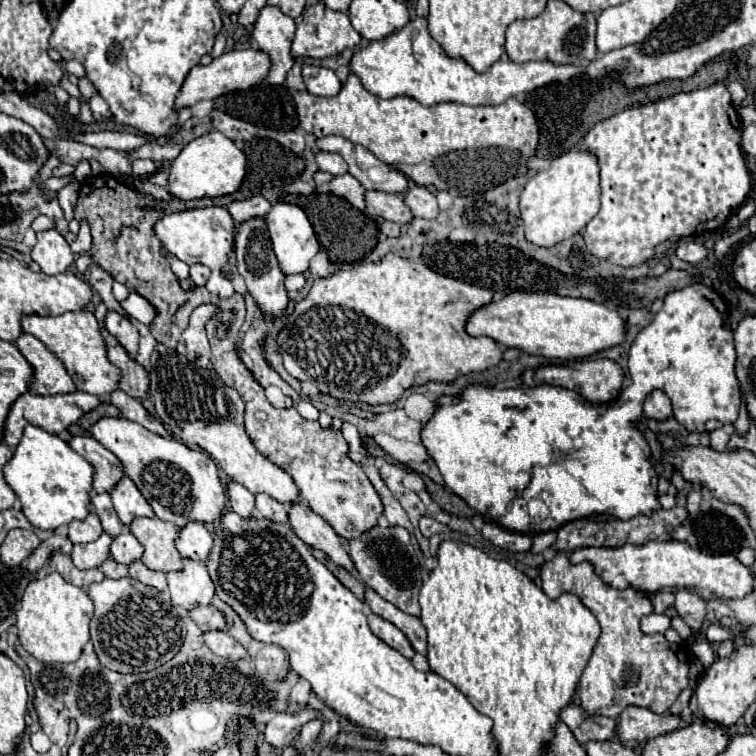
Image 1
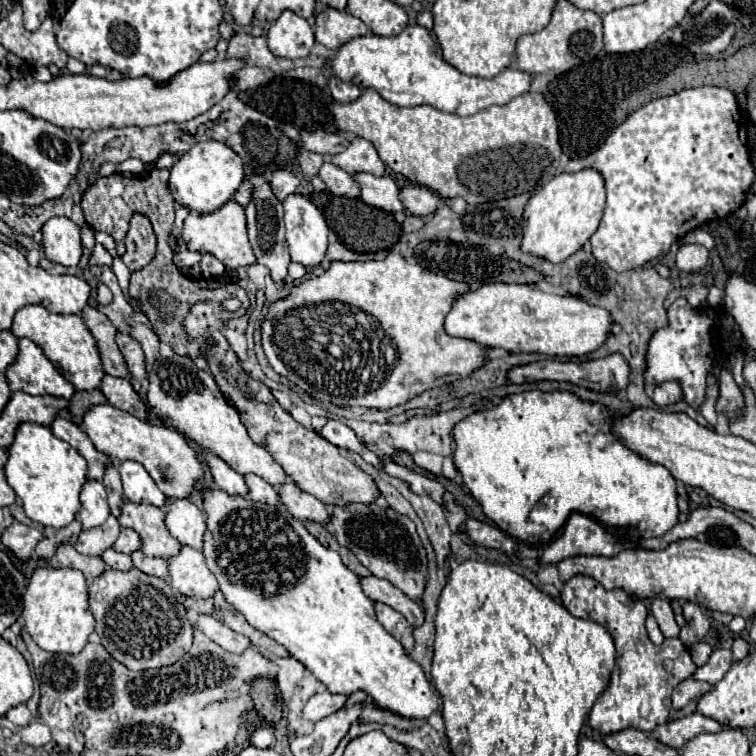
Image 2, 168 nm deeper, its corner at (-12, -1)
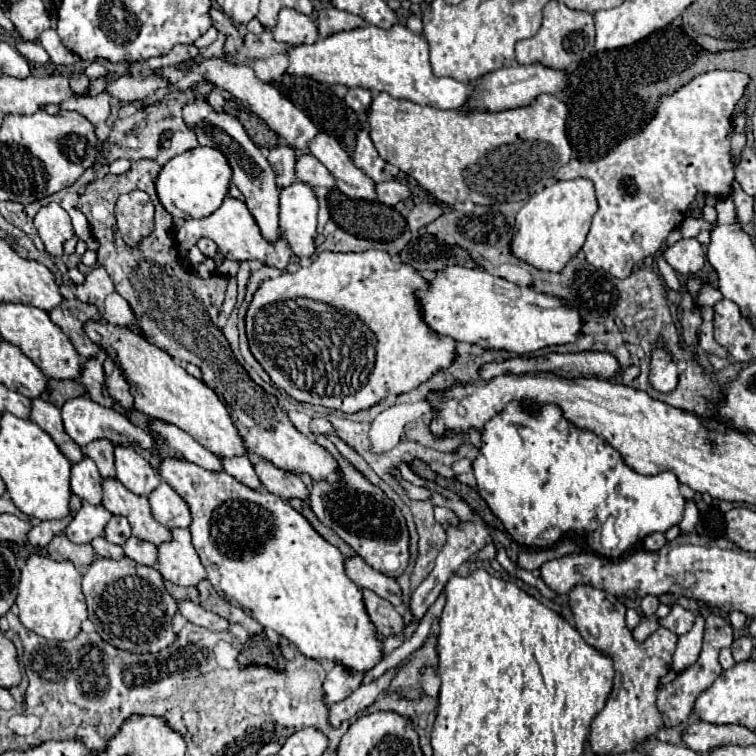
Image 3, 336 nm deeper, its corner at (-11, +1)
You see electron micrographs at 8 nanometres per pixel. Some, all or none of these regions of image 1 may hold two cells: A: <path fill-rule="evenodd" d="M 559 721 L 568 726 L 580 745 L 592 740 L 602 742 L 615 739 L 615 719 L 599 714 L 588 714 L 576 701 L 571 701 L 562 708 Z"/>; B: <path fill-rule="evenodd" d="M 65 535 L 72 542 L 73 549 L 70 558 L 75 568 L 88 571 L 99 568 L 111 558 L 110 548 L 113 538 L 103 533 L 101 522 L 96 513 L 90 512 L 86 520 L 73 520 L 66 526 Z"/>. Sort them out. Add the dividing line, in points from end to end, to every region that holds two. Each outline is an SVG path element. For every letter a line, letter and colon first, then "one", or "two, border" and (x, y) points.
A: one
B: two, border (103, 533), (91, 542), (75, 543), (73, 545)

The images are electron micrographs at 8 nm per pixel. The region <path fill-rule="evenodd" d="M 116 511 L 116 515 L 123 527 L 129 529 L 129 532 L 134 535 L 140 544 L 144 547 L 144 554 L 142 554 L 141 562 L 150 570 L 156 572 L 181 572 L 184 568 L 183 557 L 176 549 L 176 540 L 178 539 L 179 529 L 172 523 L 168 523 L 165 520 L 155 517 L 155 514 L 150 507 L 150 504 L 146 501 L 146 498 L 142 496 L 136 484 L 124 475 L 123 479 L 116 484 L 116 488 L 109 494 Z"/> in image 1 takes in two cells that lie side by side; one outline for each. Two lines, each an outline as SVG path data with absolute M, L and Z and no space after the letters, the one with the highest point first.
M126 475L116 484L116 488L112 490L109 496L111 496L116 515L120 519L120 522L122 522L124 528L128 527L138 517L155 517L146 498L142 496L136 484Z
M138 517L126 527L144 547L141 562L156 572L181 572L183 557L176 549L179 529L158 517Z

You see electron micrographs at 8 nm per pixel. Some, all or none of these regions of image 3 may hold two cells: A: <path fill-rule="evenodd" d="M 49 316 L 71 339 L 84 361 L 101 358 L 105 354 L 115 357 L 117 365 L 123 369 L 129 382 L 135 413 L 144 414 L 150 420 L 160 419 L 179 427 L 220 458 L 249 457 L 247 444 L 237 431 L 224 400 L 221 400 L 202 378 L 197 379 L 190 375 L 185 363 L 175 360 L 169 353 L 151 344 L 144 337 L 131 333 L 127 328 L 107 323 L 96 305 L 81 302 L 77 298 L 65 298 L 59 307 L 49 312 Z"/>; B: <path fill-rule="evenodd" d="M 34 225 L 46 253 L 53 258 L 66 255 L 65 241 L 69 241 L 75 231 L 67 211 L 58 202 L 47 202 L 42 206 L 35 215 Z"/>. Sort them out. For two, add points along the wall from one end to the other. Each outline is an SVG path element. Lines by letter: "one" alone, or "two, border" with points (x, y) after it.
A: two, border (102, 320), (87, 321), (83, 325), (83, 330), (99, 344), (105, 353)
B: one

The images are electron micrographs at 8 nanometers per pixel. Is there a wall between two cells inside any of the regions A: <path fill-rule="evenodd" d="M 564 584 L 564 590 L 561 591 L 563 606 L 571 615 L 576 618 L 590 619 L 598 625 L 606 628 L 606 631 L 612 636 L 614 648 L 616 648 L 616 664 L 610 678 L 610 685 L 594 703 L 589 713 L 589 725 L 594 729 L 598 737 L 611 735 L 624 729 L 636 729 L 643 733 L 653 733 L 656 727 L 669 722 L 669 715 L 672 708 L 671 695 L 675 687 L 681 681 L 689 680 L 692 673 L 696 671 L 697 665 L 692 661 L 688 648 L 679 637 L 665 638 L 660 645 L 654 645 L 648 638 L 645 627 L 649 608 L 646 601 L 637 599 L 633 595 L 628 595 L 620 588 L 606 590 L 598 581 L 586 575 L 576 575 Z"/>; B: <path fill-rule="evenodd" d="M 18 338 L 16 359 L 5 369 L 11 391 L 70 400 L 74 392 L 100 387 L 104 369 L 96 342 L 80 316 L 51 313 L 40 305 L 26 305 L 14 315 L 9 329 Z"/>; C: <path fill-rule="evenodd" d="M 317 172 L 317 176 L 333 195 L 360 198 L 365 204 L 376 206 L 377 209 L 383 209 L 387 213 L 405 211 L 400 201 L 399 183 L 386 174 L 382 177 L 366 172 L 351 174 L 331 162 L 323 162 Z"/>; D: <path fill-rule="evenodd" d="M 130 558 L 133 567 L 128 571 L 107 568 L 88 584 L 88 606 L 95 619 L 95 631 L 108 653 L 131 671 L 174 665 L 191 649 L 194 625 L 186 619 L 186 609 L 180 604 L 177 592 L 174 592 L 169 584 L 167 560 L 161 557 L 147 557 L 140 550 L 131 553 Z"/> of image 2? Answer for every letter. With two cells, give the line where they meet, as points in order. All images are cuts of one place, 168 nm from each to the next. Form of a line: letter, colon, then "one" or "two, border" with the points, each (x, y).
A: one
B: two, border (18, 338), (25, 337), (31, 340), (40, 349), (45, 358), (76, 389)
C: two, border (351, 174), (350, 176), (359, 189), (359, 197)
D: two, border (133, 566), (148, 574), (168, 580)

